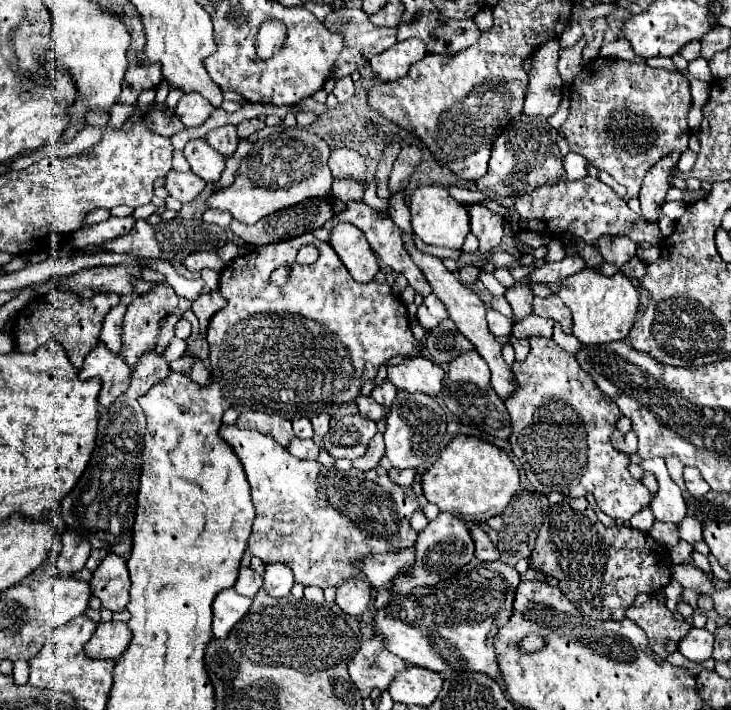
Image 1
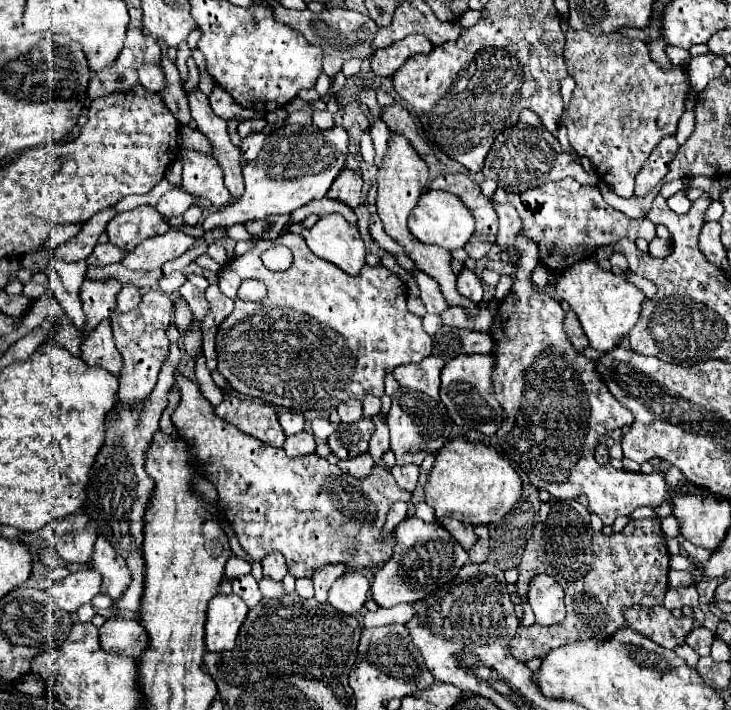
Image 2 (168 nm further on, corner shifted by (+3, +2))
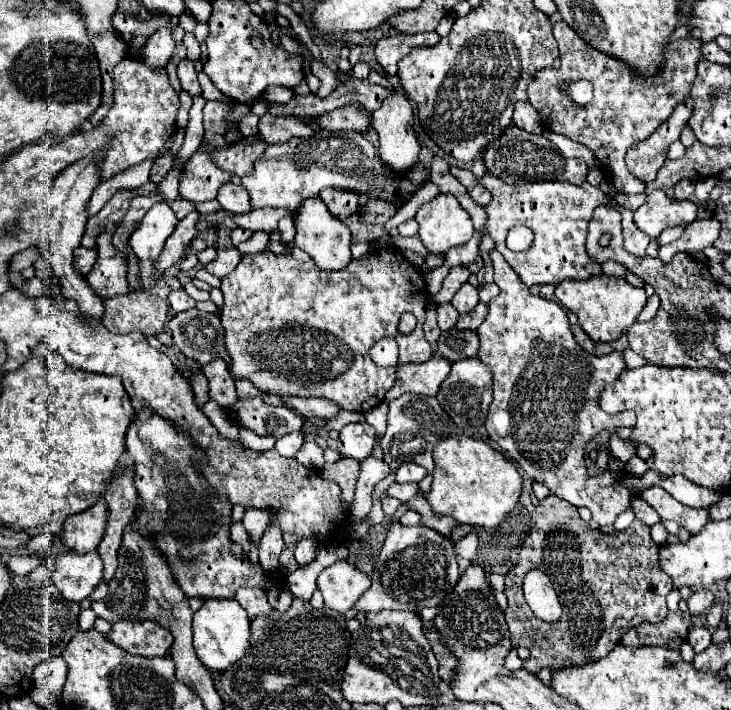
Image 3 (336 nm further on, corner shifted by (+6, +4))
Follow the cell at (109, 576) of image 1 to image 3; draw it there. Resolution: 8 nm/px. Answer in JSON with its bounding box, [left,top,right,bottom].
[97,470,137,582]

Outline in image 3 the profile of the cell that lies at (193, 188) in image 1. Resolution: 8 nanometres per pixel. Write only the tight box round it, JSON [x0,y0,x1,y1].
[131,202,177,288]

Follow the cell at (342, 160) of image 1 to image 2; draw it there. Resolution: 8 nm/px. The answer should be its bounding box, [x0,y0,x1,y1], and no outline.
[328,170,362,210]

